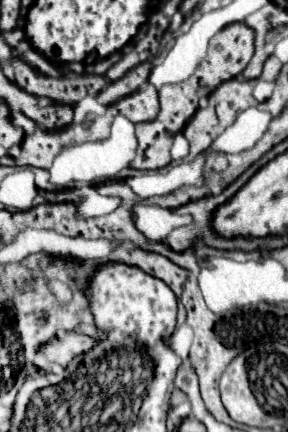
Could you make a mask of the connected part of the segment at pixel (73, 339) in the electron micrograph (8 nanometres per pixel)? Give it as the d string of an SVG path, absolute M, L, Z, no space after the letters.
M72 332L72 334L66 334L64 338L58 338L56 342L44 346L42 352L46 354L48 360L58 362L62 366L68 366L76 356L88 354L94 346L96 346L94 338L78 334L78 332Z

